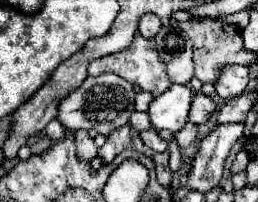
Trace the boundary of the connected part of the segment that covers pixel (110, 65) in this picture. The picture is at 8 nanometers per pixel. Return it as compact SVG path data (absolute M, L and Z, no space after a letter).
M135 36L133 44L121 50L119 54L109 54L105 58L97 58L87 68L89 76L97 76L103 72L113 72L125 78L131 84L137 84L141 90L151 92L153 96L163 94L171 82L165 76L165 66L157 56L157 48L153 40Z

